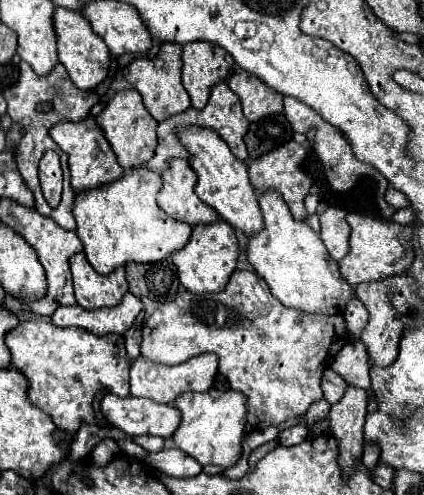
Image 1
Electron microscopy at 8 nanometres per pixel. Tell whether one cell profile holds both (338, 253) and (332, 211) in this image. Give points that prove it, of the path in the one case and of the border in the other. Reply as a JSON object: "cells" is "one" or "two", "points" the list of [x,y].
{"cells":"one","points":[[339,252]]}

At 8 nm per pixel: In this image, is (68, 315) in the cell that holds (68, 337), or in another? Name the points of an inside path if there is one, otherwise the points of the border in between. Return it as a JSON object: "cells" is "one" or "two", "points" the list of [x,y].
{"cells":"two","points":[[49,318],[55,326],[60,326],[61,328],[76,326],[84,331],[91,332],[95,336],[124,335]]}

